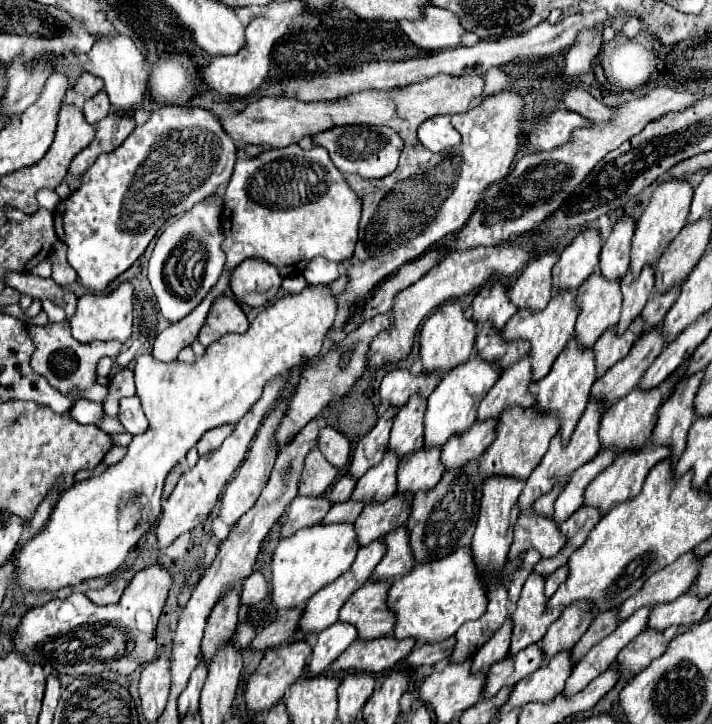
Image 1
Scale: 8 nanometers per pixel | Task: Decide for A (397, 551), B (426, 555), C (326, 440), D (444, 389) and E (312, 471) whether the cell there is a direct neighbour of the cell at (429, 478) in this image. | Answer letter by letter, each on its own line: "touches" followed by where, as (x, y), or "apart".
A: apart
B: touches (432, 487)
C: apart
D: touches (432, 447)
E: apart

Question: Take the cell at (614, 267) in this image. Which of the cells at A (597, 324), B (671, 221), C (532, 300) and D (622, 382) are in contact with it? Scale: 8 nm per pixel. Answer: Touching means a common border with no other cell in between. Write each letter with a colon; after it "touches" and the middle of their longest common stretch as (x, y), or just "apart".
A: touches (606, 277)
B: touches (630, 244)
C: apart
D: apart

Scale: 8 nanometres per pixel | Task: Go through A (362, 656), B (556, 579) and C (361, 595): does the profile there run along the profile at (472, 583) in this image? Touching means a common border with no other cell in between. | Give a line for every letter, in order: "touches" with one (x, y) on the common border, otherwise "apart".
A: touches (403, 638)
B: apart
C: touches (389, 608)

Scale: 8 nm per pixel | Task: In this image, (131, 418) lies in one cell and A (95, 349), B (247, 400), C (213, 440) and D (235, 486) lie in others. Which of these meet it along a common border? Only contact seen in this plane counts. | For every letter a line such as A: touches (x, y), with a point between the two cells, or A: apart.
A: apart
B: touches (145, 416)
C: apart
D: apart

